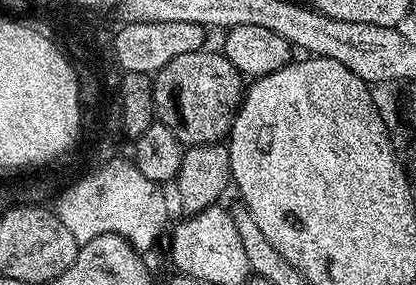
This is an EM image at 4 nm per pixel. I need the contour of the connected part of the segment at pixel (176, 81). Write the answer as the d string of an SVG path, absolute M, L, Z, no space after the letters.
M200 51L181 55L181 59L173 59L153 77L153 113L158 124L169 127L175 138L185 147L202 147L222 142L231 132L231 124L235 122L235 114L243 103L245 96L245 78L242 73L229 63L222 52L207 53Z

